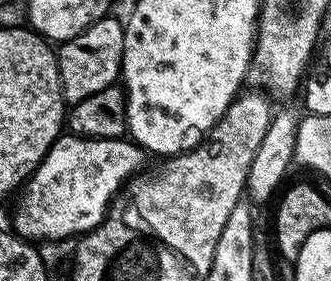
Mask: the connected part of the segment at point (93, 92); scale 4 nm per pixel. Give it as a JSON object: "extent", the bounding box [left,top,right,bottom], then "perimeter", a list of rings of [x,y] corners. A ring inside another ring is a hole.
{"extent":[58,16,124,104],"perimeter":[[[108,16],[97,20],[92,26],[85,28],[85,32],[58,47],[64,103],[74,104],[89,100],[89,96],[97,96],[97,92],[120,81],[123,69],[123,28],[124,23],[120,19],[118,22],[114,16]]]}

